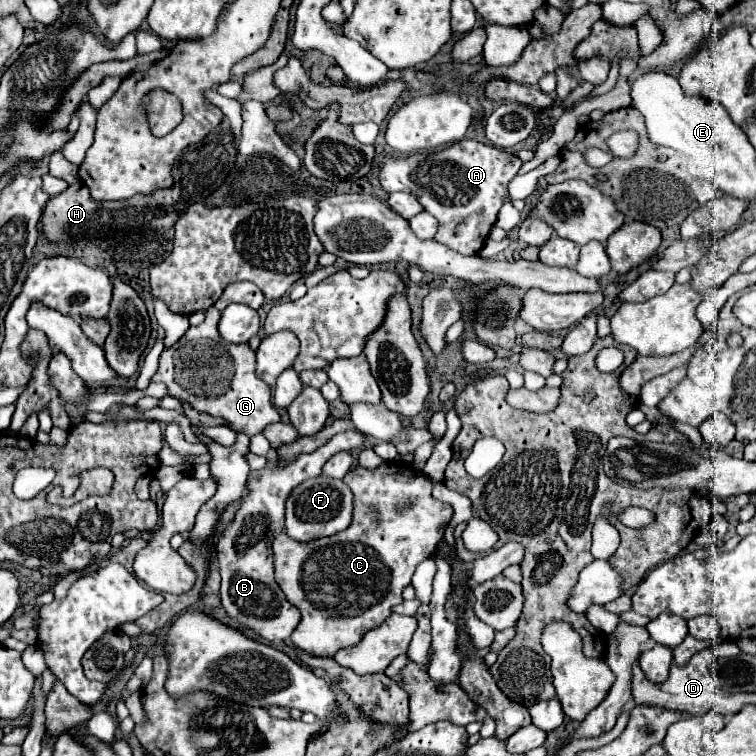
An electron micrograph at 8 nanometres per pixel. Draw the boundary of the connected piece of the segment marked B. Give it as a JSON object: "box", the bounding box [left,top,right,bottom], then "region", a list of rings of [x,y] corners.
{"box":[217,424,363,642],"region":[[[269,424],[261,432],[271,442],[271,454],[269,462],[261,470],[251,470],[245,494],[241,498],[241,508],[235,512],[233,520],[223,530],[217,552],[219,552],[219,568],[221,568],[221,602],[225,612],[237,620],[243,628],[255,632],[265,642],[283,642],[287,640],[295,626],[299,624],[299,610],[291,606],[281,592],[279,584],[275,582],[275,566],[273,566],[273,548],[271,540],[281,534],[283,522],[285,522],[285,502],[293,488],[297,488],[301,482],[309,478],[317,478],[321,474],[323,464],[329,456],[341,450],[353,450],[363,444],[363,434],[349,430],[341,432],[335,438],[331,438],[325,446],[317,448],[311,454],[299,454],[293,462],[281,464],[281,458],[277,456],[277,450],[283,444],[291,444],[299,434],[295,432],[293,424]]]}

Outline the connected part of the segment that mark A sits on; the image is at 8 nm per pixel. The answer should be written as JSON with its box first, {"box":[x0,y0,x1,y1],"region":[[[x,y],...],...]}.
{"box":[377,138,523,256],"region":[[[465,138],[439,152],[389,158],[377,178],[387,194],[399,190],[413,194],[421,206],[439,220],[435,234],[439,244],[463,256],[471,256],[483,248],[497,220],[497,212],[503,206],[503,198],[507,196],[507,186],[517,176],[521,164],[523,162],[507,150]]]}

